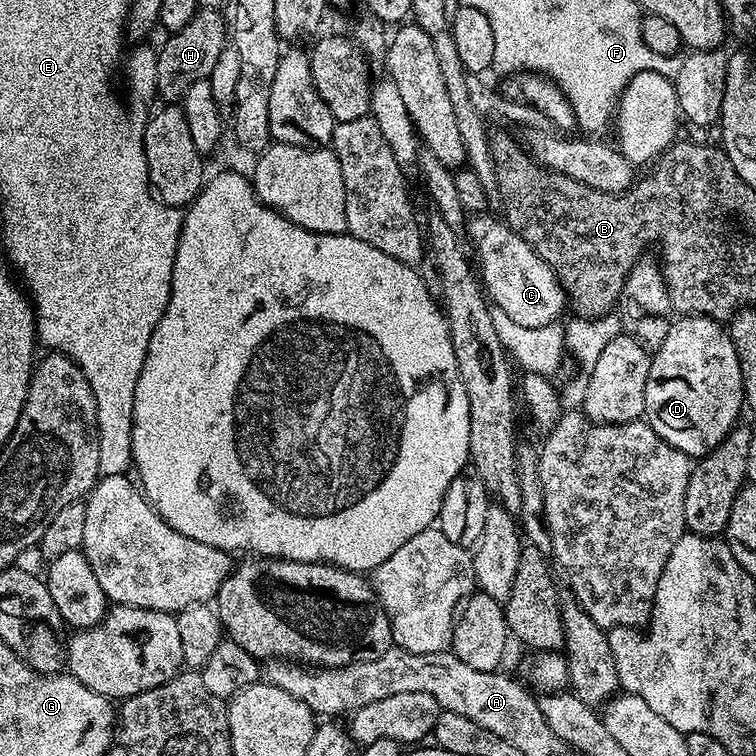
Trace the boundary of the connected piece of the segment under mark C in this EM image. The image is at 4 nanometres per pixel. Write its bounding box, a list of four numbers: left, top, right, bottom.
[466,214,566,327]

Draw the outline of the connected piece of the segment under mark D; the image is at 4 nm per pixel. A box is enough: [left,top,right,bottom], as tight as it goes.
[644,315,745,458]

